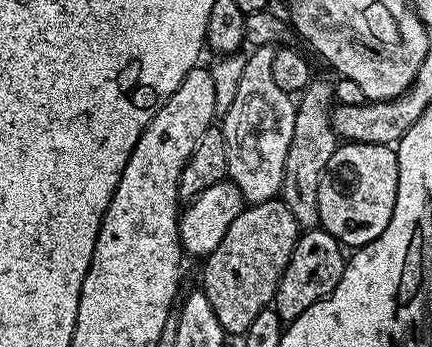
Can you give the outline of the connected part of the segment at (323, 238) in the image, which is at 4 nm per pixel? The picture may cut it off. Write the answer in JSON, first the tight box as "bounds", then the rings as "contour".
{"bounds":[274,228,346,323],"contour":[[[308,228],[297,237],[296,247],[284,269],[284,275],[276,289],[274,309],[280,319],[287,323],[293,322],[310,304],[318,304],[342,280],[344,263],[346,261],[345,247],[341,246],[338,239],[329,230],[323,228]]]}

